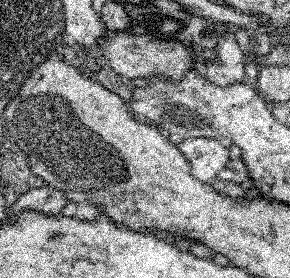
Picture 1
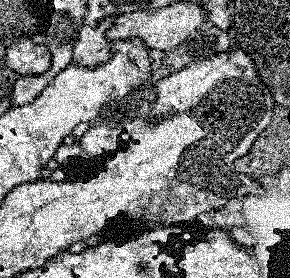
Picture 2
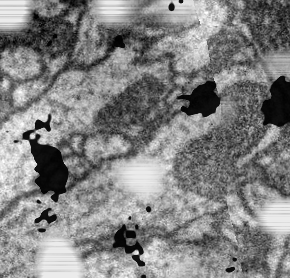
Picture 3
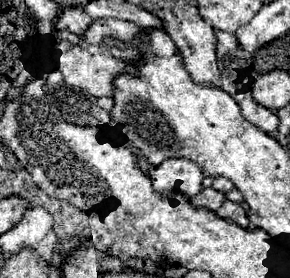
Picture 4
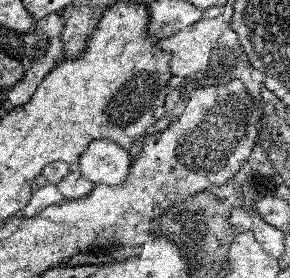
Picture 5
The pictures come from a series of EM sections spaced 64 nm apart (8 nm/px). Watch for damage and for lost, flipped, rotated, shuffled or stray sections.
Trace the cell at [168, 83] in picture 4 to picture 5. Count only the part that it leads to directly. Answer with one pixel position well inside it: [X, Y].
[111, 93]

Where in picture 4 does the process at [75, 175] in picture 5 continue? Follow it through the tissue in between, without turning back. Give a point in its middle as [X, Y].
[208, 198]

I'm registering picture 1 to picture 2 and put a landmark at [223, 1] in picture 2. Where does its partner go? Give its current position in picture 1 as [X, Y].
[69, 19]

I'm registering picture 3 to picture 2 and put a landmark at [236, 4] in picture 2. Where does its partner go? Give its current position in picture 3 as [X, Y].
[249, 6]

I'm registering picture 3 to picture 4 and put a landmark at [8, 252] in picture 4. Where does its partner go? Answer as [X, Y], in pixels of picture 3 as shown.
[265, 243]

